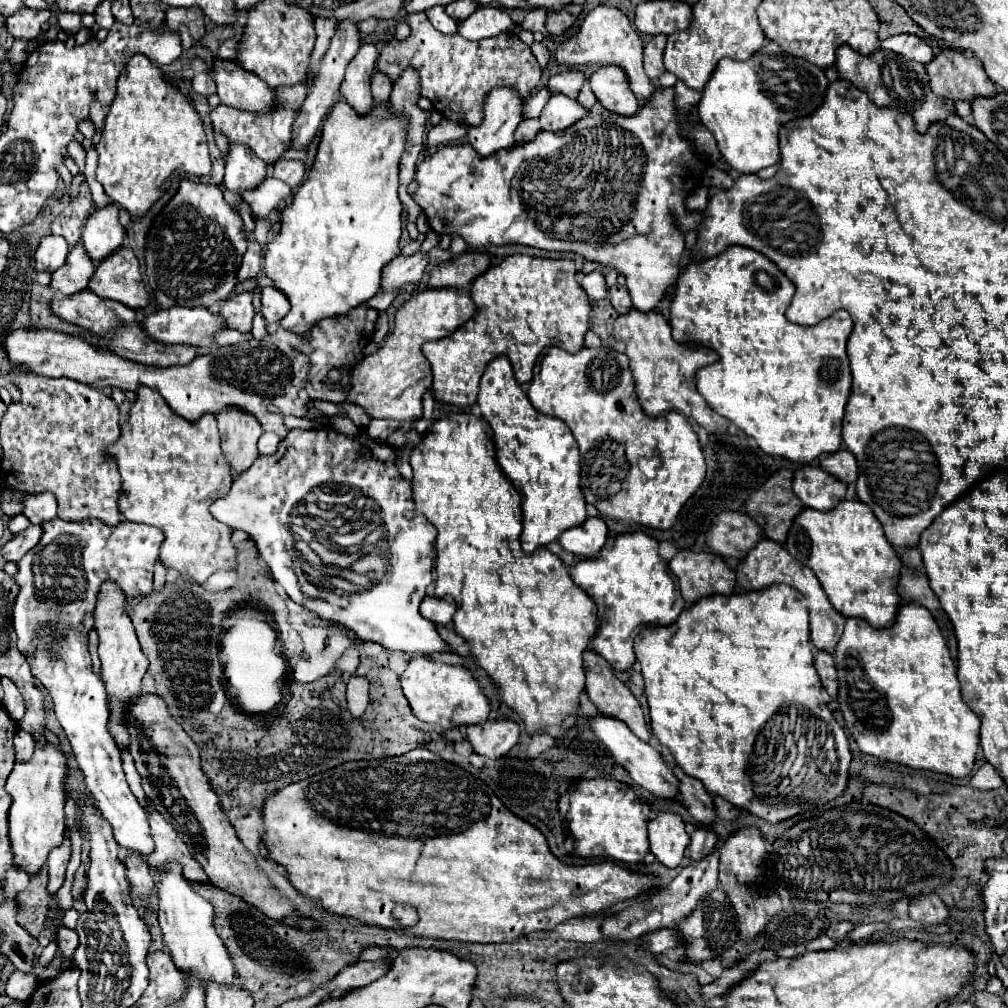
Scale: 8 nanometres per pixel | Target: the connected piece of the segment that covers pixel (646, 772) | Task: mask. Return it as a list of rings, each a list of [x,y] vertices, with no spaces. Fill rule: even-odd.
[[[605,715],[591,717],[591,727],[593,727],[595,735],[605,743],[605,747],[609,749],[613,759],[627,769],[627,773],[633,777],[633,781],[637,785],[641,785],[643,789],[647,789],[651,795],[655,795],[659,799],[675,799],[675,795],[679,793],[679,781],[677,781],[673,769],[661,759],[661,755],[649,743],[641,741],[637,735],[631,733],[631,729],[623,721],[613,719],[613,717],[605,717]]]

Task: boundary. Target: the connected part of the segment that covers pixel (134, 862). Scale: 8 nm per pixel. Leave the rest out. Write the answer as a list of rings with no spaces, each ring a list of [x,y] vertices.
[[[131,853],[125,861],[127,867],[127,879],[131,883],[133,895],[139,897],[143,903],[151,901],[151,891],[155,889],[155,881],[147,869],[147,861],[135,853]]]

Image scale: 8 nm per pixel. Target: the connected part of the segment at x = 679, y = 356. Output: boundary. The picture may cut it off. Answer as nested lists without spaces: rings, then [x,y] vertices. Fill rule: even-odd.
[[[637,309],[621,315],[615,321],[613,335],[617,341],[627,345],[627,357],[631,361],[631,373],[637,383],[637,397],[643,411],[649,417],[657,417],[667,411],[679,411],[687,419],[701,425],[709,435],[721,439],[727,431],[727,419],[719,417],[707,401],[695,389],[695,375],[701,367],[713,365],[719,355],[711,349],[693,349],[689,345],[675,343],[671,337],[671,327],[657,311],[641,313]]]

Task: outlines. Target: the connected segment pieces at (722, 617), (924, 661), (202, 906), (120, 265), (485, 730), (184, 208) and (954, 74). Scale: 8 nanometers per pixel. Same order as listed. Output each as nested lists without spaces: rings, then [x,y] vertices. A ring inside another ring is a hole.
[[[771,585],[769,589],[761,591],[747,591],[747,593],[735,593],[735,595],[711,595],[697,601],[693,607],[685,609],[681,617],[669,625],[669,627],[657,626],[643,629],[637,635],[635,641],[635,655],[641,665],[643,677],[645,677],[645,695],[651,709],[651,731],[653,735],[665,745],[677,765],[691,777],[699,779],[705,789],[713,795],[723,797],[731,805],[745,809],[753,815],[757,815],[763,821],[769,821],[773,825],[791,819],[799,813],[817,809],[821,805],[827,805],[831,799],[839,797],[849,779],[849,763],[851,763],[851,751],[845,731],[839,727],[839,723],[833,719],[829,707],[821,699],[821,681],[813,665],[813,653],[811,653],[811,637],[809,637],[809,603],[805,601],[803,593],[789,585]],[[799,777],[799,787],[793,787],[793,781]]]
[[[901,605],[897,621],[889,629],[875,629],[863,619],[847,619],[843,637],[835,651],[839,673],[839,705],[847,729],[853,733],[859,749],[879,763],[895,763],[915,771],[943,773],[963,779],[973,771],[979,749],[979,717],[965,705],[957,681],[957,669],[947,643],[931,613],[917,605]]]
[[[167,861],[161,867],[161,881],[157,883],[157,919],[163,931],[163,941],[171,951],[171,959],[179,971],[199,977],[203,983],[215,981],[233,985],[233,961],[213,927],[213,907],[205,901],[183,877],[177,861]]]
[[[121,247],[97,265],[89,289],[103,299],[127,305],[129,309],[145,309],[151,303],[141,279],[139,261],[127,247]]]
[[[507,719],[485,721],[481,725],[469,725],[465,737],[477,755],[499,759],[519,741],[519,725]]]
[[[187,179],[181,181],[177,195],[153,221],[147,237],[147,281],[159,307],[211,307],[225,301],[237,285],[237,271],[245,249],[241,217],[223,199],[221,189]]]
[[[945,49],[927,67],[931,91],[951,101],[973,101],[977,97],[997,95],[981,61],[961,51]]]

